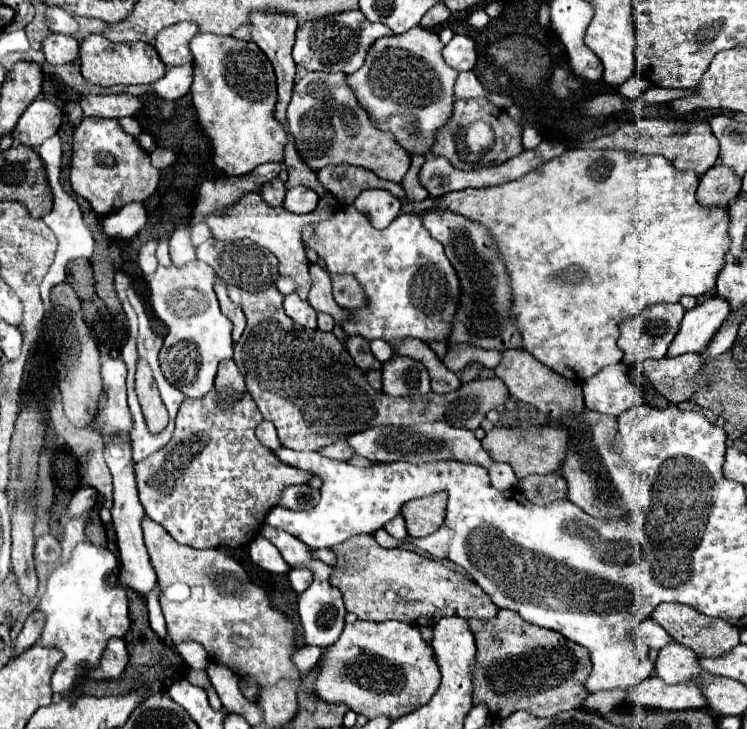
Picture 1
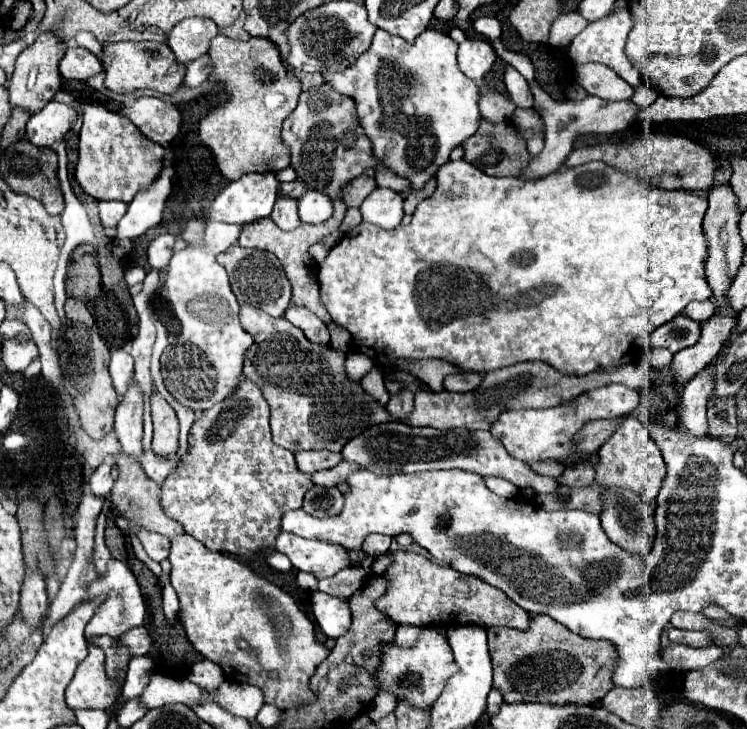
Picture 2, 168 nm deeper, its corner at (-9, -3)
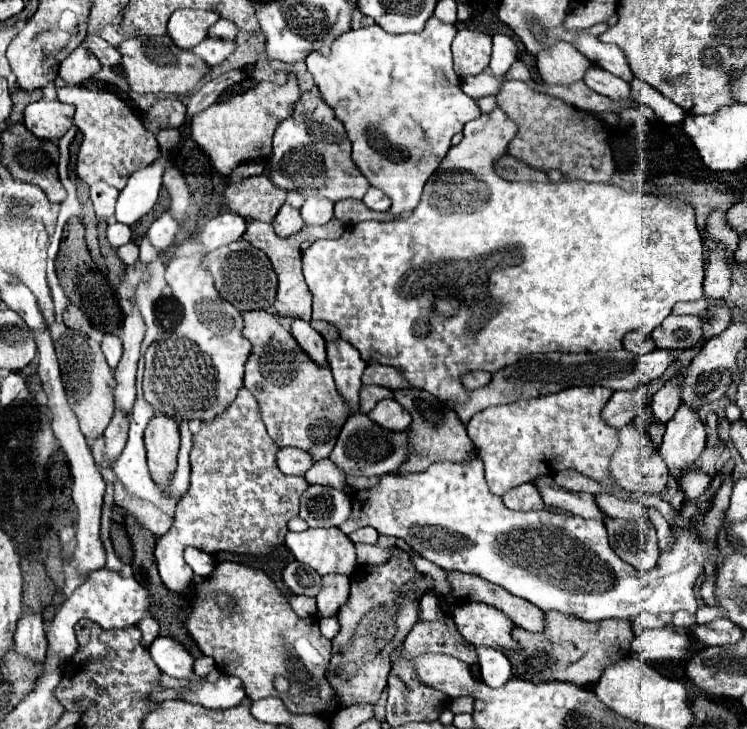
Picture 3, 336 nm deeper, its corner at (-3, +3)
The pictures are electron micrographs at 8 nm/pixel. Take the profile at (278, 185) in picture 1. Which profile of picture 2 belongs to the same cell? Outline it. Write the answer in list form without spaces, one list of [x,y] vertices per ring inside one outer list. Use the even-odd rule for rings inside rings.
[[[278,198],[276,200],[276,206],[270,214],[270,218],[284,230],[294,230],[298,224],[300,224],[300,218],[298,218],[298,206],[296,206],[296,200],[294,198]]]

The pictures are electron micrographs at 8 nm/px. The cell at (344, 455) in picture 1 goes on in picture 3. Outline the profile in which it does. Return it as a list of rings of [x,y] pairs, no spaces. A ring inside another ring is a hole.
[[[278,448],[276,454],[276,466],[288,474],[288,476],[304,476],[306,470],[312,466],[314,462],[310,460],[308,452],[302,452],[298,448]]]

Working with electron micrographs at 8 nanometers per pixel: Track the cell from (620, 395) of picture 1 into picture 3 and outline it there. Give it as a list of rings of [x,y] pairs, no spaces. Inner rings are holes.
[[[574,386],[556,394],[522,398],[506,406],[492,406],[484,412],[478,412],[466,426],[468,436],[478,448],[478,458],[486,464],[486,482],[490,492],[496,496],[504,496],[512,488],[518,488],[520,484],[526,484],[536,476],[548,476],[562,470],[576,470],[598,484],[616,486],[610,476],[610,460],[618,448],[617,429],[608,426],[601,418],[602,408],[610,400],[610,396],[612,390],[602,386]]]

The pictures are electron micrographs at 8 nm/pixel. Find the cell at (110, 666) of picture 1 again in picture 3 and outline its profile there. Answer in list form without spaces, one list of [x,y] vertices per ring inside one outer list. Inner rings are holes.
[[[146,616],[146,618],[138,624],[138,628],[142,630],[142,640],[144,640],[144,646],[150,646],[150,644],[154,642],[154,638],[158,636],[158,632],[160,632],[160,624],[158,624],[152,616]]]

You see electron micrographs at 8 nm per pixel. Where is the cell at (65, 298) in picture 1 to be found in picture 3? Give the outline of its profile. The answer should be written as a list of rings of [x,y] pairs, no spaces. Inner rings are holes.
[[[68,304],[68,308],[64,310],[64,324],[72,330],[90,330],[88,318],[74,304]]]

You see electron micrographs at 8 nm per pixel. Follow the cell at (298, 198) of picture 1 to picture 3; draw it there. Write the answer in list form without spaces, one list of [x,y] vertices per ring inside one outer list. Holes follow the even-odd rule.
[[[310,196],[300,208],[300,214],[306,224],[328,224],[334,218],[334,202],[320,196]]]

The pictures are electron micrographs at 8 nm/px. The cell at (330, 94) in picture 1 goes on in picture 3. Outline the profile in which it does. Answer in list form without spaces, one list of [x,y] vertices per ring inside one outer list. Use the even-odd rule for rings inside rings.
[[[304,92],[294,112],[274,132],[274,150],[270,156],[268,178],[282,190],[296,190],[308,196],[324,196],[332,202],[342,198],[362,198],[370,188],[350,158],[352,144],[344,124],[334,116],[334,110],[314,92]]]

